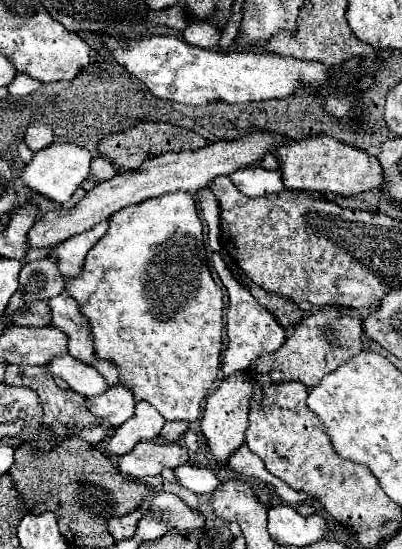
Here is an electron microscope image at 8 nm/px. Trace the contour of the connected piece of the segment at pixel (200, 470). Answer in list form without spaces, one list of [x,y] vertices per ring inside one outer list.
[[[179,465],[175,471],[175,479],[179,485],[185,489],[203,495],[203,493],[213,493],[215,487],[219,485],[217,477],[213,475],[211,469],[205,467],[193,467],[193,465]]]

